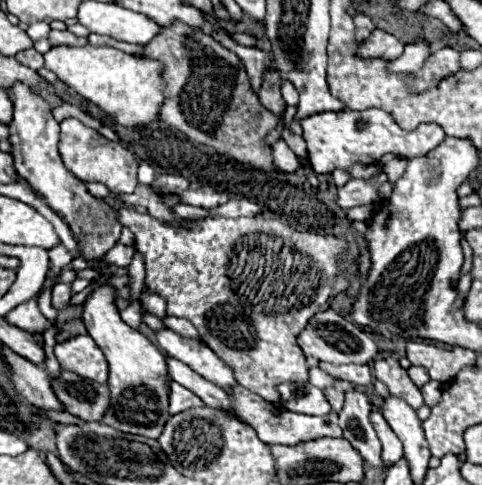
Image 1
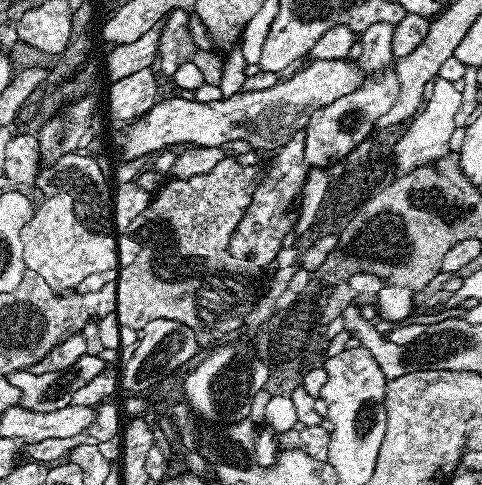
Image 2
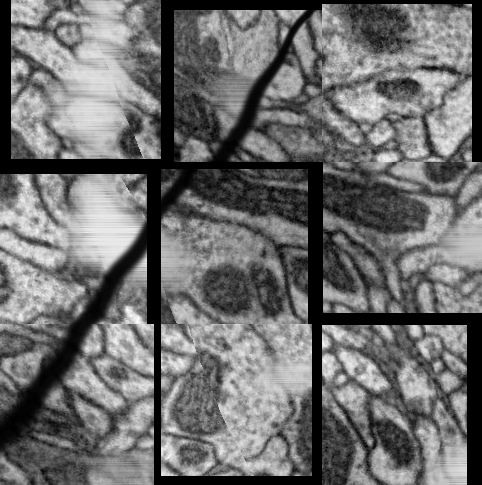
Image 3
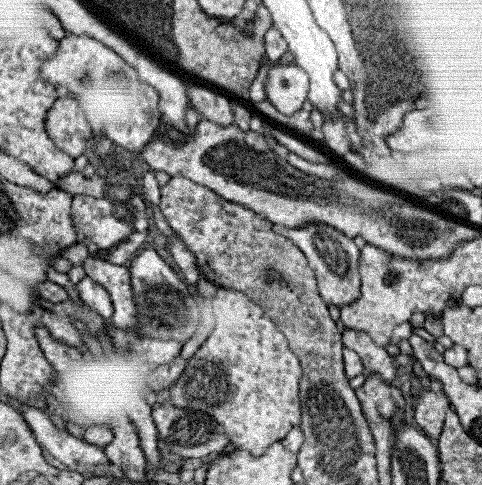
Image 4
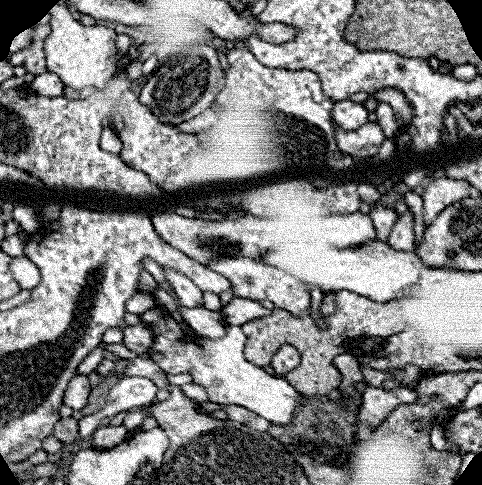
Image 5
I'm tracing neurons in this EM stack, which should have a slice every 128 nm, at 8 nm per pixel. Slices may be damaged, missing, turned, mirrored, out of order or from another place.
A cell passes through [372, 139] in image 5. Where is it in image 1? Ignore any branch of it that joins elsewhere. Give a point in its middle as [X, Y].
[180, 399]

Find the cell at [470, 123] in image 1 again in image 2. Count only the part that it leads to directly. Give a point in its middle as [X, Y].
[432, 416]

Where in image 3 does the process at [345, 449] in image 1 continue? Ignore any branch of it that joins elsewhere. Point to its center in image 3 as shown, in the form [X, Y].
[355, 399]

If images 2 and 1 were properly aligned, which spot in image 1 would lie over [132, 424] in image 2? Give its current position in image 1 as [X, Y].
[407, 350]

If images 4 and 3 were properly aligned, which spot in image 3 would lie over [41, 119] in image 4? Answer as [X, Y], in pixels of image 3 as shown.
[34, 187]

